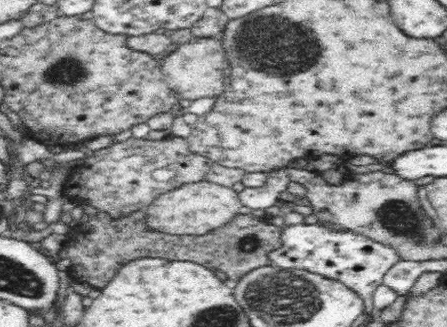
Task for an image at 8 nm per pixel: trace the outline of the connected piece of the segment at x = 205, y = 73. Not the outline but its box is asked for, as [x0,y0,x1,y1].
[161,36,226,100]

